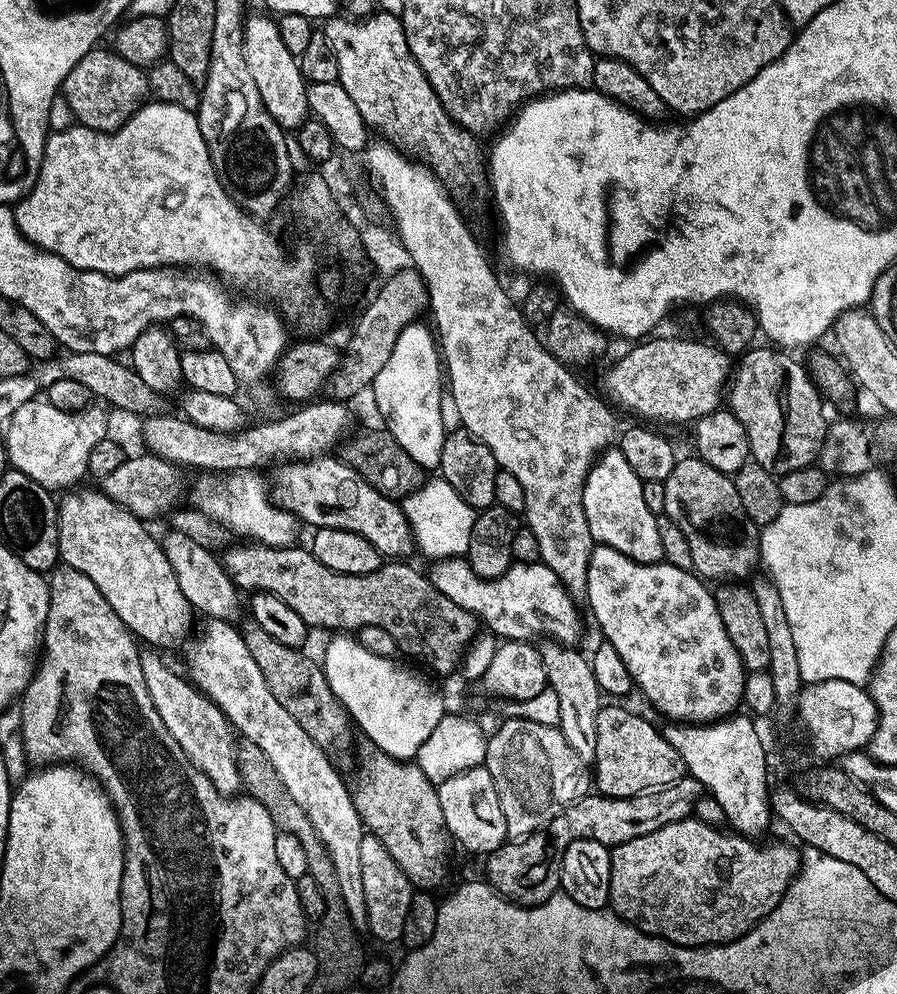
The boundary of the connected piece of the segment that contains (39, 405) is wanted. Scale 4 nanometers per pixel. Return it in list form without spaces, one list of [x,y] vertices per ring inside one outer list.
[[[33,399],[14,410],[3,432],[8,463],[15,471],[26,474],[26,478],[34,478],[34,482],[43,488],[68,490],[88,476],[90,450],[109,435],[108,416],[95,406],[83,408],[80,412],[67,412]]]

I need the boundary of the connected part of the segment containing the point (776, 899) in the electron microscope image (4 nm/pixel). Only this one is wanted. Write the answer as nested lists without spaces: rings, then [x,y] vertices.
[[[689,818],[674,822],[670,826],[662,826],[662,830],[654,830],[654,834],[642,834],[642,838],[630,838],[630,842],[615,845],[611,849],[612,865],[610,866],[610,894],[608,895],[611,911],[621,916],[627,924],[633,924],[638,931],[648,936],[659,936],[660,939],[668,940],[683,948],[706,948],[710,944],[729,944],[732,940],[737,940],[739,936],[747,934],[780,904],[780,899],[784,897],[796,875],[800,873],[802,856],[799,851],[795,852],[788,844],[760,844],[764,842],[753,842],[749,837],[741,836],[732,830],[724,831],[703,824],[698,819]]]

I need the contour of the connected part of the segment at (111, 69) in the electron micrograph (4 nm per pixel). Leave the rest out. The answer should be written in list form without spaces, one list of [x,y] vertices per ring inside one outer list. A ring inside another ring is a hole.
[[[97,46],[66,74],[62,98],[70,106],[77,125],[93,128],[95,132],[116,132],[149,99],[148,73],[128,62],[115,50],[107,52]]]

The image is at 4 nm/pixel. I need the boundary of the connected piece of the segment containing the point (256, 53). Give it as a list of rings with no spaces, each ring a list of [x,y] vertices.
[[[249,15],[244,22],[246,67],[254,77],[254,86],[258,86],[258,94],[262,94],[262,106],[266,106],[270,118],[274,118],[280,128],[295,130],[310,116],[308,84],[300,72],[298,57],[286,50],[286,45],[278,34],[277,21],[271,15],[263,15]]]

